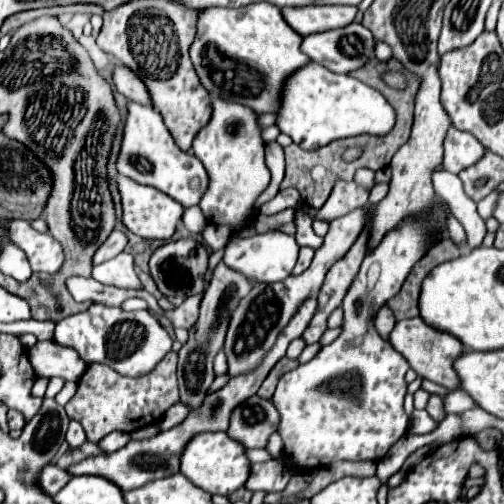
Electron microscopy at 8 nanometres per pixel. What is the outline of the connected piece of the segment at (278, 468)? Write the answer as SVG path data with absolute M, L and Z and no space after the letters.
M274 460L264 462L264 464L252 464L246 488L250 488L252 492L256 492L256 490L266 490L266 492L284 490L284 466Z

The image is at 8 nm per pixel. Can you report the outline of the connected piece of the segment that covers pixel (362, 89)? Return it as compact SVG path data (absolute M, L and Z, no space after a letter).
M316 62L294 72L284 86L282 94L282 108L278 112L278 128L288 134L294 144L304 150L316 150L340 138L370 134L382 136L394 128L396 112L386 102L386 98L370 88L368 84L360 82L348 74L330 72Z

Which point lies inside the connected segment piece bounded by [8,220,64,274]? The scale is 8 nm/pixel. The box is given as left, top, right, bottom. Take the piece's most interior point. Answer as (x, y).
(45, 254)

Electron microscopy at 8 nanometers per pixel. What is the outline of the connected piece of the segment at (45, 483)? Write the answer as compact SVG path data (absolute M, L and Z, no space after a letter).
M46 466L38 478L40 486L48 492L48 494L58 494L58 490L62 490L62 486L66 486L66 482L70 482L70 474L66 474L66 470L58 468L58 466Z

